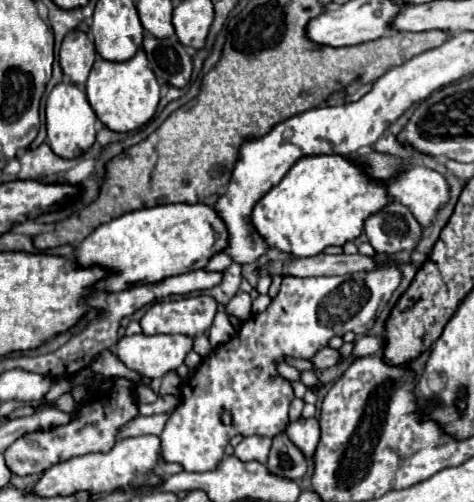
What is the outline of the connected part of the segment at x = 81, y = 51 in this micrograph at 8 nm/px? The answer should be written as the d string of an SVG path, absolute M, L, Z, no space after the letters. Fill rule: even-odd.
M72 30L64 36L60 46L60 66L62 72L80 88L86 84L86 78L96 60L94 42L82 30Z

